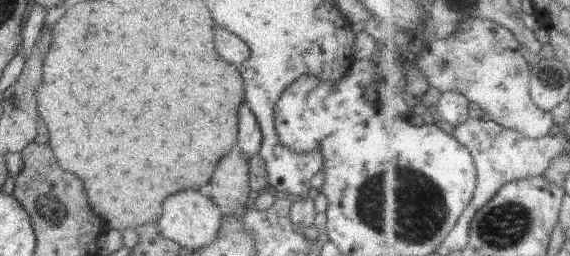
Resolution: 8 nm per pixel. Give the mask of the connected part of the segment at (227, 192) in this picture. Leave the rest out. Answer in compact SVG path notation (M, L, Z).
M241 151L225 154L215 166L209 181L201 187L223 216L245 210L249 197L248 160Z

